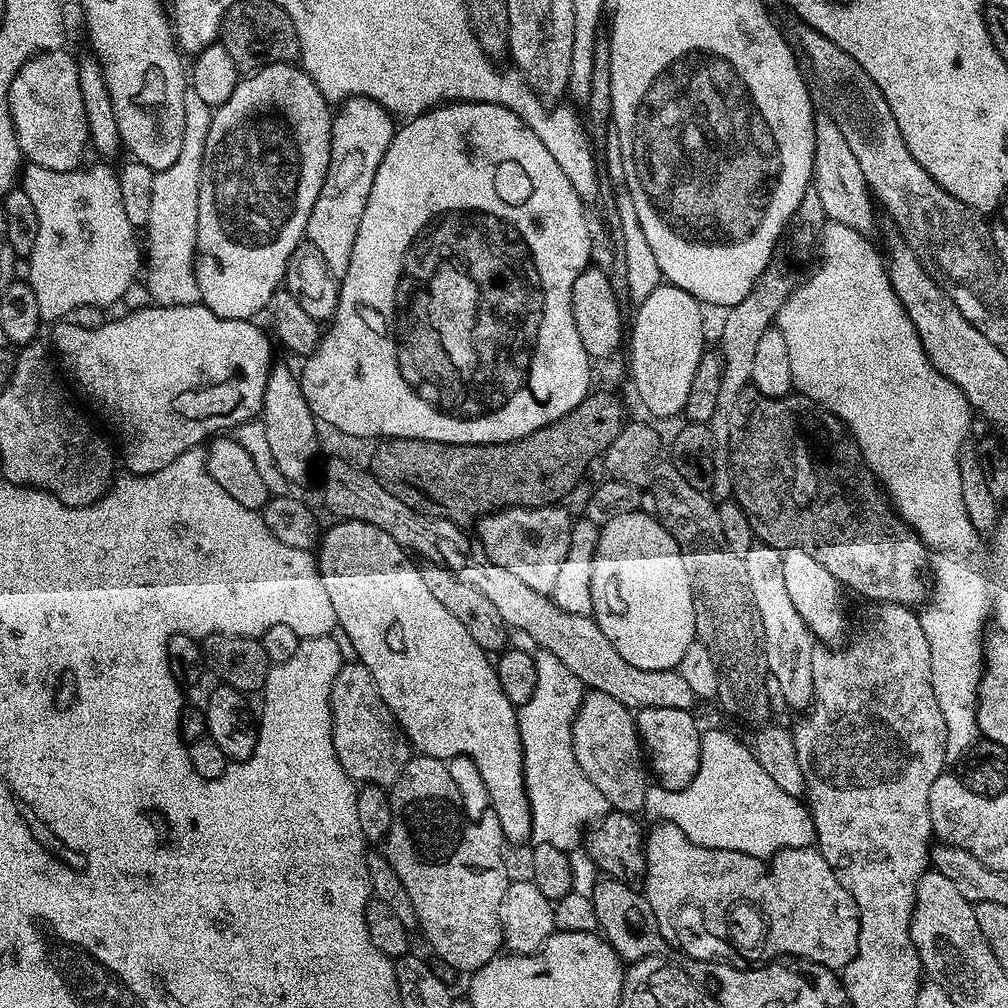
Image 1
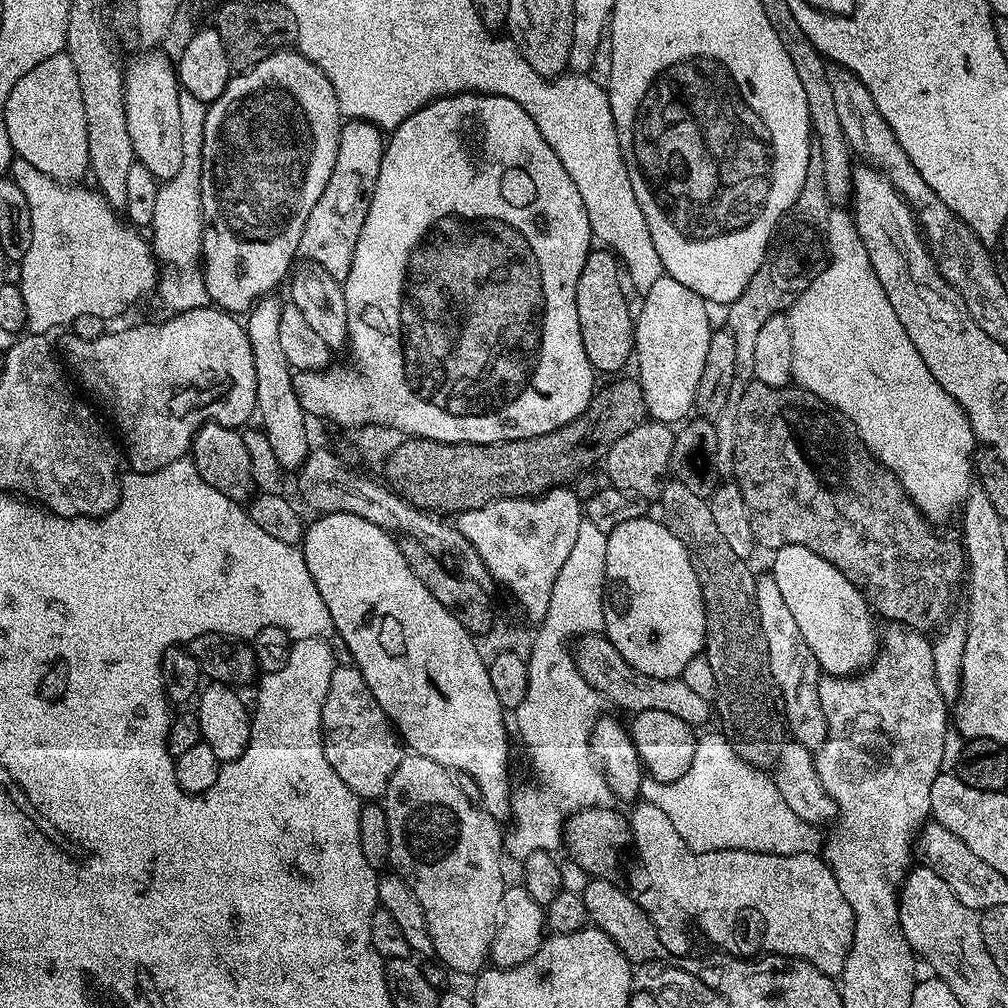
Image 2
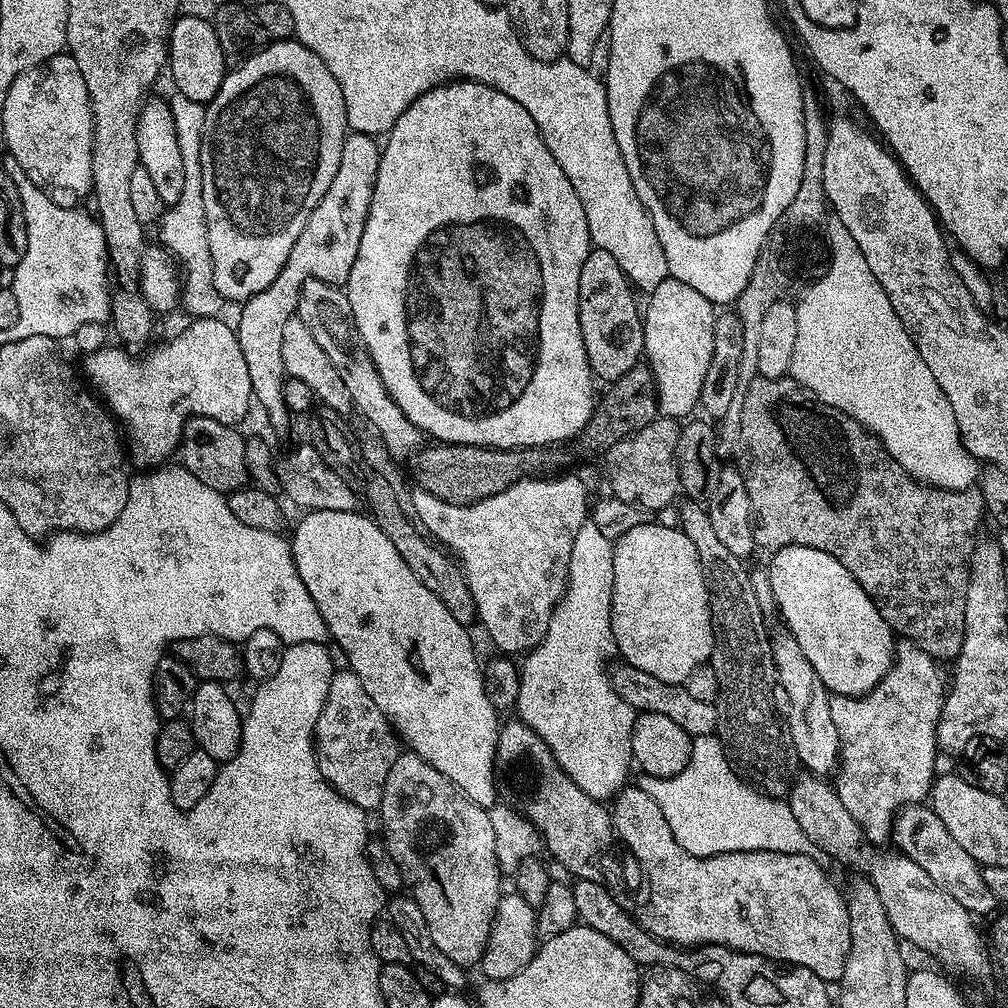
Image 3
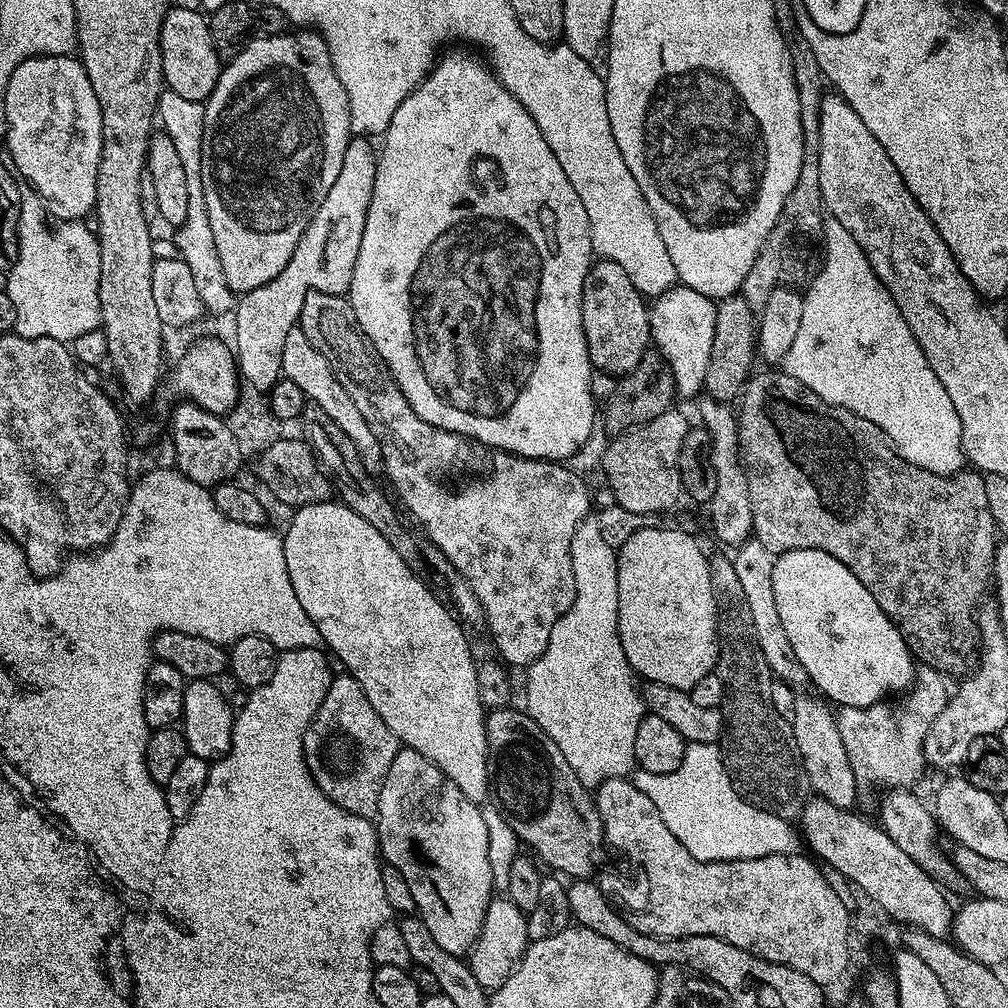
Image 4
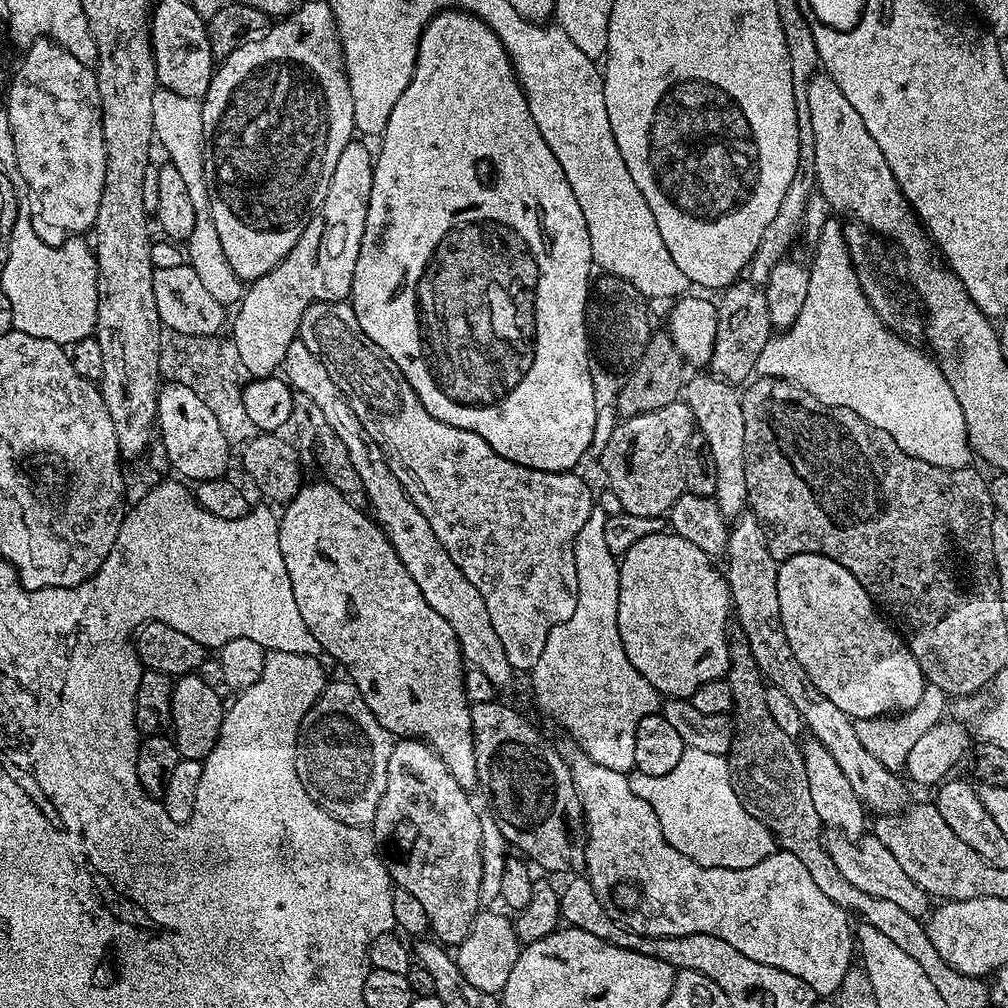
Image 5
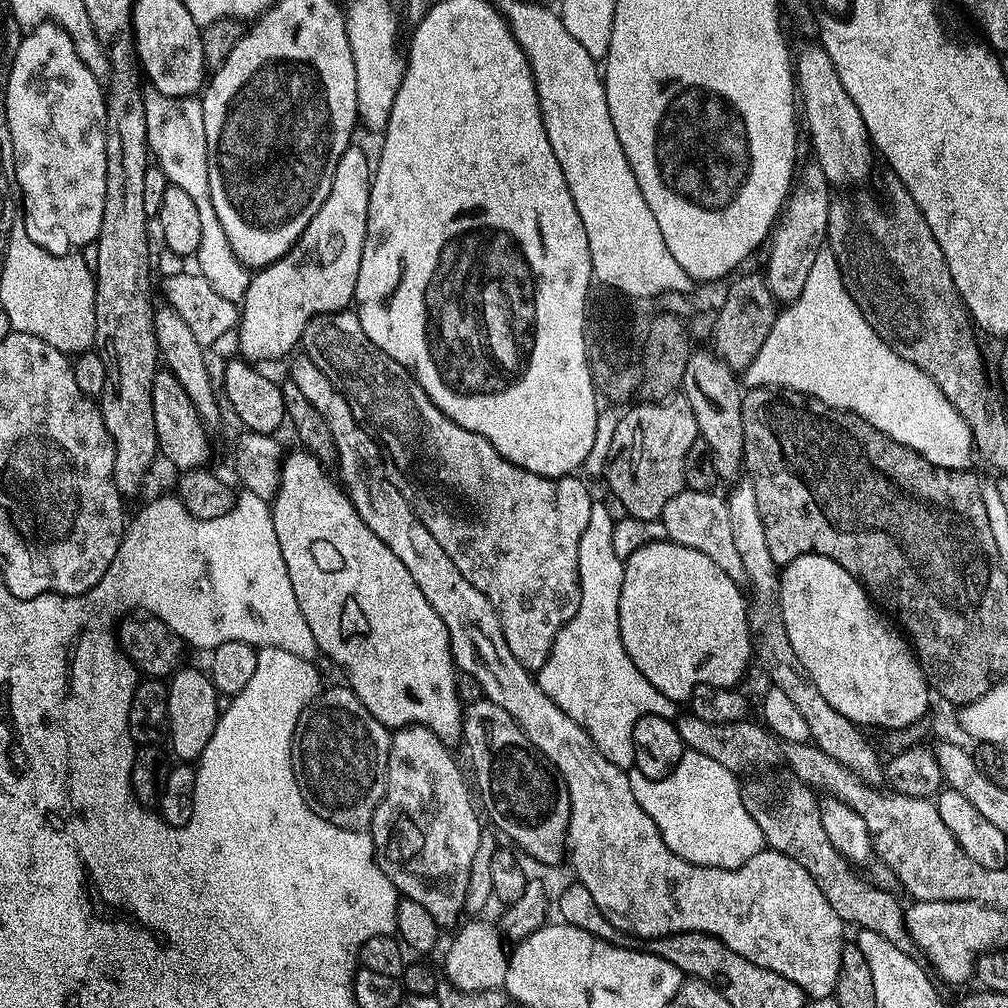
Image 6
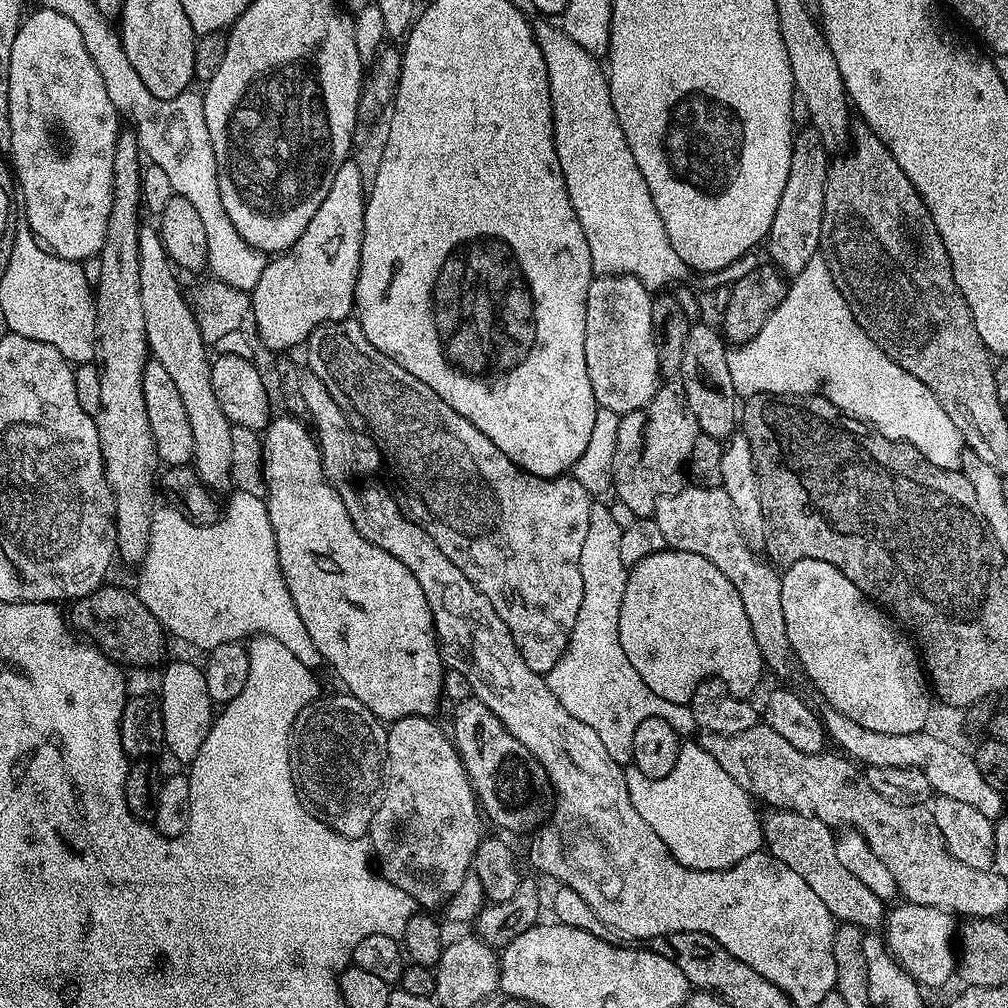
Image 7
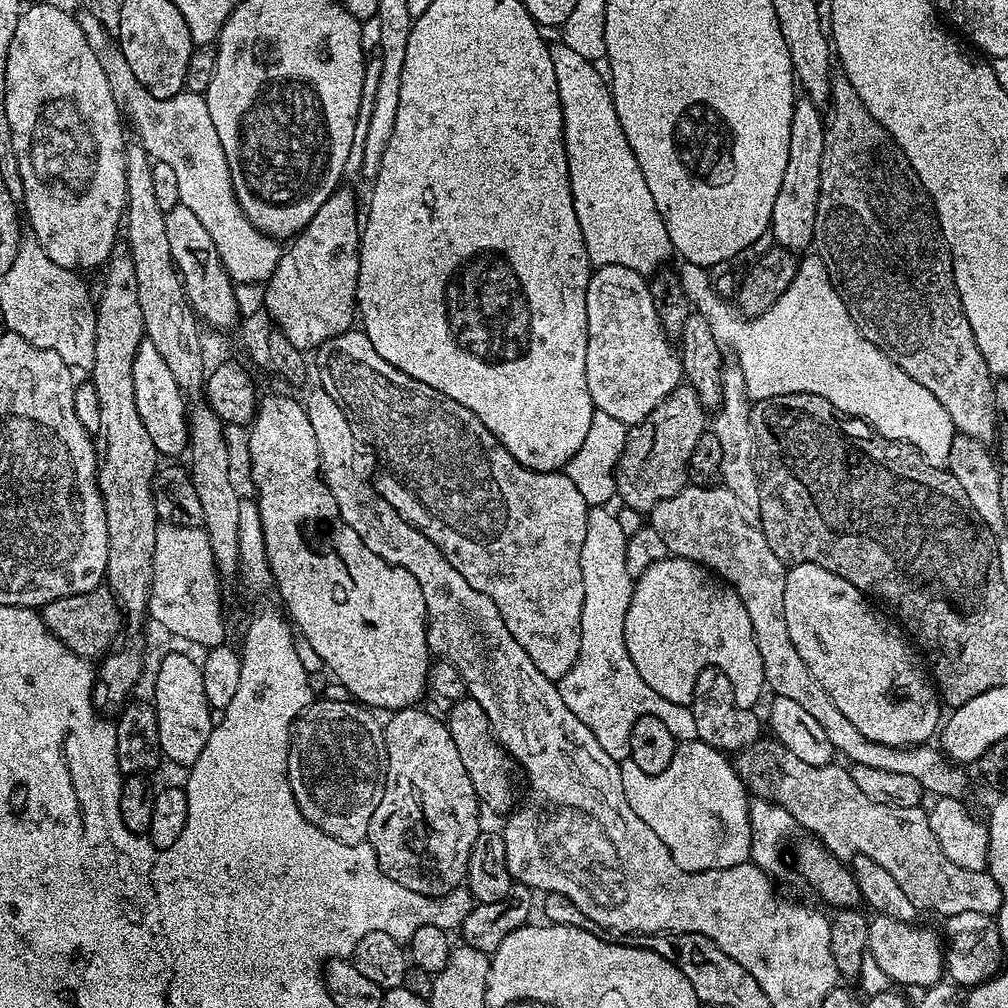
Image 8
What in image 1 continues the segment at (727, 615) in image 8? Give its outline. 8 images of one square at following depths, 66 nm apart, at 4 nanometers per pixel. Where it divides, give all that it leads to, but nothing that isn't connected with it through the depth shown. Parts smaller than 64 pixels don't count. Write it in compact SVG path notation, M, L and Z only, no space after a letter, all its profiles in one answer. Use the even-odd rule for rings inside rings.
M644 510L622 514L601 527L594 570L590 570L590 598L592 619L602 634L610 638L610 646L638 670L675 669L682 662L682 654L686 654L696 640L694 597L684 555L659 519L652 514L647 516Z

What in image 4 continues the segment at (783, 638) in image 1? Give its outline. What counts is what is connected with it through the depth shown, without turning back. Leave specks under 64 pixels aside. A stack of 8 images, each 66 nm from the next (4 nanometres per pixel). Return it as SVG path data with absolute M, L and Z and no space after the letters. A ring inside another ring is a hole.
M797 695L794 716L790 721L794 730L794 742L798 742L798 754L804 763L804 776L808 779L809 789L819 799L848 810L855 805L852 803L856 800L858 787L856 771L852 769L846 746L842 746L842 734L838 734L833 711L828 710L829 705L823 699L812 696Z

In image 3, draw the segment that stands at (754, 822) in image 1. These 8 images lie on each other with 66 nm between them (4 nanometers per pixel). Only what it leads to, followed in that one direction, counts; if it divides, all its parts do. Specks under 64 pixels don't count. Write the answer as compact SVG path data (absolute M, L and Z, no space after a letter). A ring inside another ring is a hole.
M698 736L693 739L690 762L686 762L684 769L670 778L654 778L653 776L641 775L638 786L658 802L658 810L662 810L662 818L670 822L670 830L682 846L695 856L717 856L727 852L777 852L778 854L802 854L818 866L827 869L830 857L802 831L802 826L794 818L794 814L788 809L783 799L773 798L755 787L749 786L738 775L735 767L730 763L724 745L719 736Z

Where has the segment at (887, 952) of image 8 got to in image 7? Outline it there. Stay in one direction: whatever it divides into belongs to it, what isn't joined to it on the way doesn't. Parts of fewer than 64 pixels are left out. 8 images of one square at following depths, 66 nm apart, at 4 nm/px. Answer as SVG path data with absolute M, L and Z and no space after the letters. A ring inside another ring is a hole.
M907 902L897 903L896 906L893 912L891 909L887 913L882 925L882 939L888 946L889 954L925 989L942 987L958 972L958 956L954 951L954 937L958 932L957 917L934 906Z

